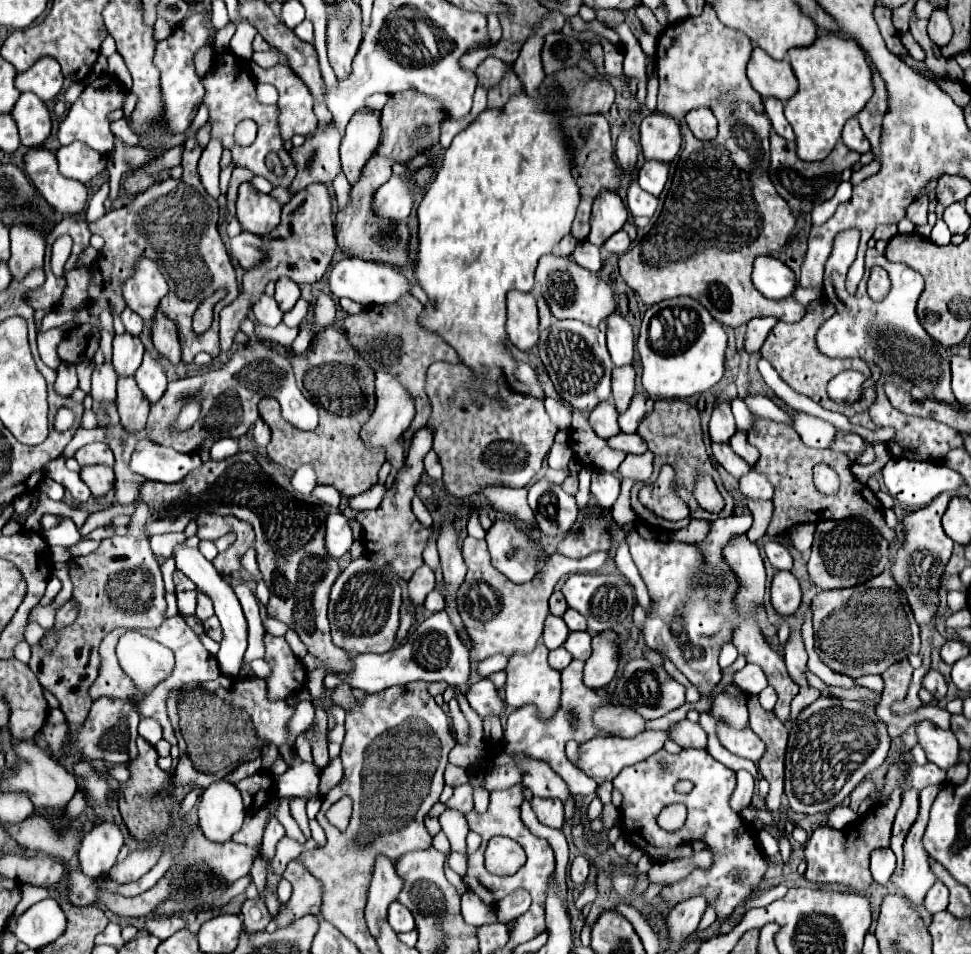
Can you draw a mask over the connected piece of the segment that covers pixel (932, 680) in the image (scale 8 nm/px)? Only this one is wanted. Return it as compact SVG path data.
M930 670L926 676L924 676L924 680L922 680L922 686L926 688L926 690L930 690L930 692L934 692L934 696L936 696L936 700L940 700L940 698L944 698L946 696L946 680L944 680L944 676L938 672L938 670Z

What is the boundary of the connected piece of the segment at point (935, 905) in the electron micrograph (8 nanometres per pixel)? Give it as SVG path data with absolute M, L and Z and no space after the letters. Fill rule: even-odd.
M936 880L936 884L928 890L924 906L926 906L926 910L930 914L946 910L946 906L948 906L948 892L946 892L946 886L940 880Z

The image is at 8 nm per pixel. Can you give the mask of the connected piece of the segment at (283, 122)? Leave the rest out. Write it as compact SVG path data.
M250 62L250 72L256 82L272 84L280 98L278 98L278 128L284 142L288 142L292 136L308 136L314 132L318 120L312 110L312 96L306 84L290 70L286 64L276 64L274 68L260 68L258 64Z

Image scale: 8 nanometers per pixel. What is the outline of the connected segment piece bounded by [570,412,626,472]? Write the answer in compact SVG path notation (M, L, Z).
M574 412L572 416L570 446L574 450L574 456L582 464L592 468L604 468L608 472L616 472L626 458L626 452L610 448L608 442L592 430L588 418L582 412Z

